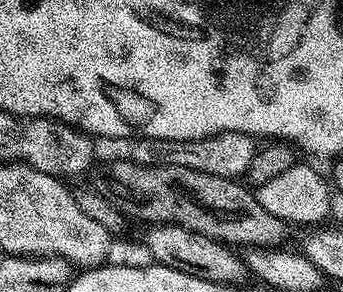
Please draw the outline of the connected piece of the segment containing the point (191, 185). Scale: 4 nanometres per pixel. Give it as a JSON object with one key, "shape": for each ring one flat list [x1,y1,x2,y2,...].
{"shape":[[131,160,116,162,104,174,102,193,125,219,190,228,190,232,210,236,210,240,231,248,276,248,281,245,286,230,286,224,278,216,270,216,243,181,210,176,210,172,198,172,194,168,143,166]]}

